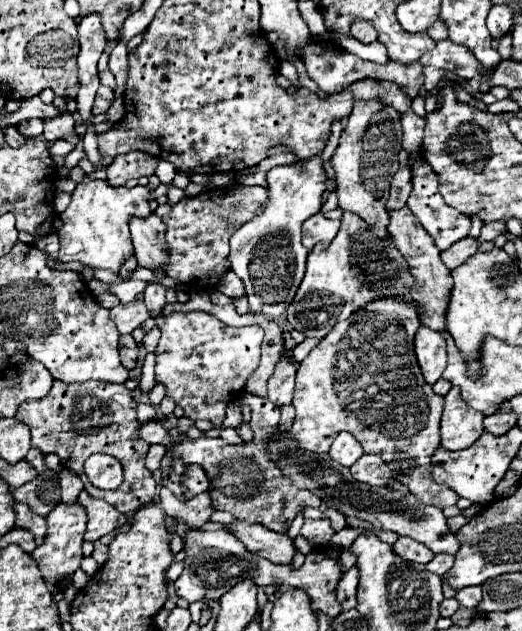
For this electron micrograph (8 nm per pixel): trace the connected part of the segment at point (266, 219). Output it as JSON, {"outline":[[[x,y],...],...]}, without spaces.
{"outline":[[[321,154],[297,160],[289,166],[275,166],[267,172],[267,202],[253,220],[243,224],[231,236],[229,262],[231,270],[245,284],[249,310],[269,318],[281,316],[293,302],[295,292],[305,274],[309,250],[301,244],[303,222],[321,212],[323,194],[327,192],[327,174],[323,170]]]}

